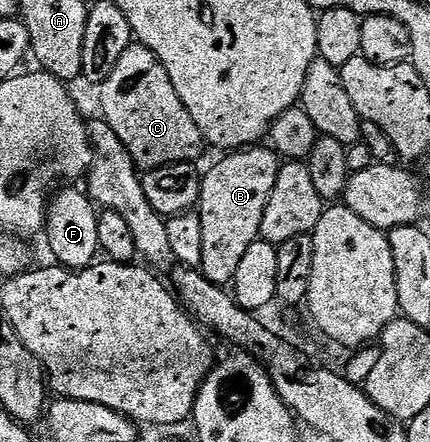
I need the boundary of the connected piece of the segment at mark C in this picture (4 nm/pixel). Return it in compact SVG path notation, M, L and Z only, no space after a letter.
M139 42L129 45L125 51L123 72L125 68L125 92L117 96L117 100L105 100L101 104L103 119L110 124L112 130L118 134L123 145L130 151L131 158L138 169L148 170L162 168L168 164L187 164L200 161L201 151L207 148L199 126L195 126L195 118L187 114L187 106L179 102L179 94L175 94L175 86L171 86L171 78L167 70L159 62L159 58L151 51L144 48Z

